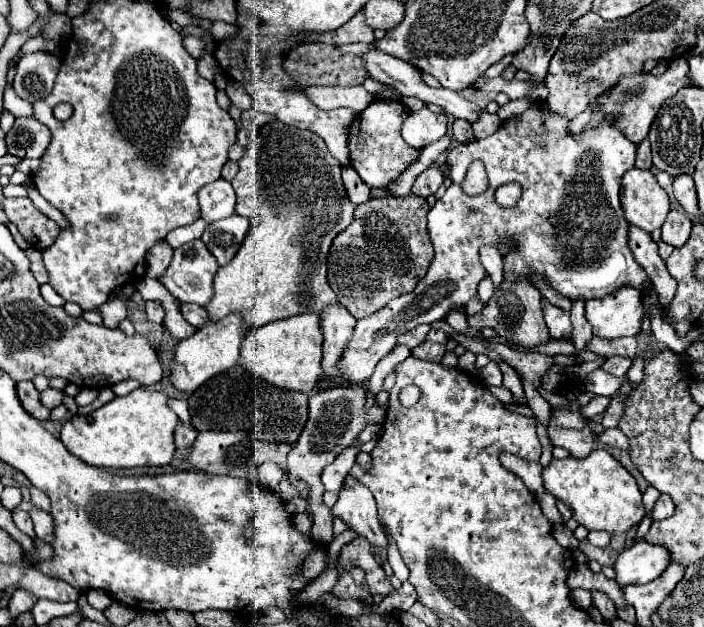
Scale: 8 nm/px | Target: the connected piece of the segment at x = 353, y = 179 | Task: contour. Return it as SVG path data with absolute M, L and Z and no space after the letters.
M346 166L344 172L342 172L342 180L344 180L344 188L346 188L346 194L350 198L352 204L360 204L360 202L366 202L368 196L370 196L370 188L360 180L360 176L356 174L356 170L352 166Z

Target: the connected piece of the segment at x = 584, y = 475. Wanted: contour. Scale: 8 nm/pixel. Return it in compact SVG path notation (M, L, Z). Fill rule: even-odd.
M604 448L594 450L588 458L576 460L572 456L564 460L552 460L548 468L544 468L544 488L546 492L560 498L566 506L570 506L574 520L588 530L604 530L610 534L628 532L636 526L644 516L646 508L642 504L642 492L634 480L634 476Z

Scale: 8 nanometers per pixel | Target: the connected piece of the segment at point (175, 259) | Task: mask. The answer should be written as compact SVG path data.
M192 240L176 248L170 264L172 268L166 270L164 278L160 278L168 292L184 304L190 304L192 296L192 304L206 306L212 300L212 278L218 270L218 264L216 258L208 254L204 242Z

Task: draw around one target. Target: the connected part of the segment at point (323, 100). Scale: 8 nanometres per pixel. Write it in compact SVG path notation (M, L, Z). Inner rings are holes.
M302 86L300 89L306 92L310 102L320 110L352 108L356 114L360 114L374 100L362 86Z

